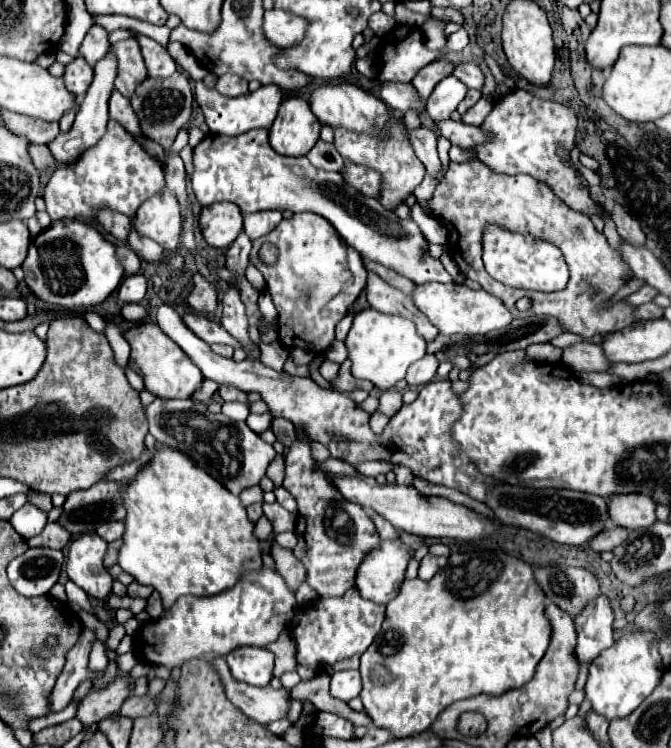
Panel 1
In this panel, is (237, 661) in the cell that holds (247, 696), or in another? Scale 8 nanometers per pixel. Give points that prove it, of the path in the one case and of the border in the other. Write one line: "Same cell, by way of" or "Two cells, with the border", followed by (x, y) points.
Two cells, with the border (225, 656), (228, 667), (232, 672), (232, 677), (236, 679), (236, 681), (249, 683), (250, 685), (256, 687), (266, 687), (266, 685), (270, 684)

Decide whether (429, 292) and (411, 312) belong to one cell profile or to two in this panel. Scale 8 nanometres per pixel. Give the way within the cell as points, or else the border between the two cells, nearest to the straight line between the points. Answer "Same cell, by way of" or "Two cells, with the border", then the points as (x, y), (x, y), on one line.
Two cells, with the border (409, 295), (412, 303), (426, 315), (428, 321), (434, 327), (438, 328), (439, 334)

